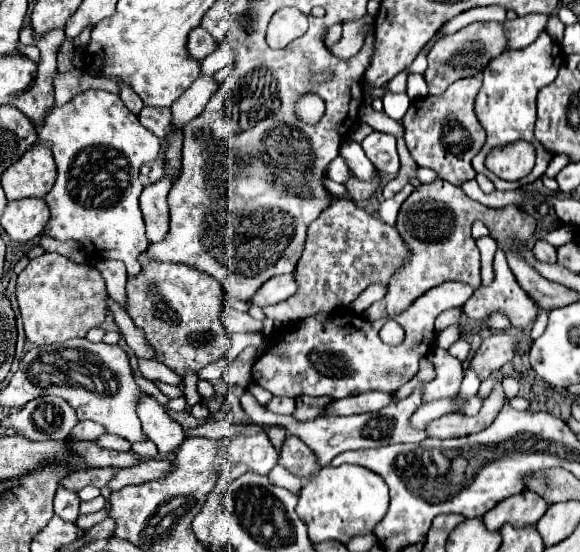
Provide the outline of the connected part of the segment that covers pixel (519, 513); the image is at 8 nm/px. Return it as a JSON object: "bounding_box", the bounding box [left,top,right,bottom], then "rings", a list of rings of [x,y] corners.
{"bounding_box":[483,490,549,530],"rings":[[[525,490],[517,496],[509,496],[509,500],[501,500],[483,515],[483,521],[488,530],[499,530],[505,522],[513,526],[537,524],[537,520],[547,512],[549,504],[533,490]]]}

